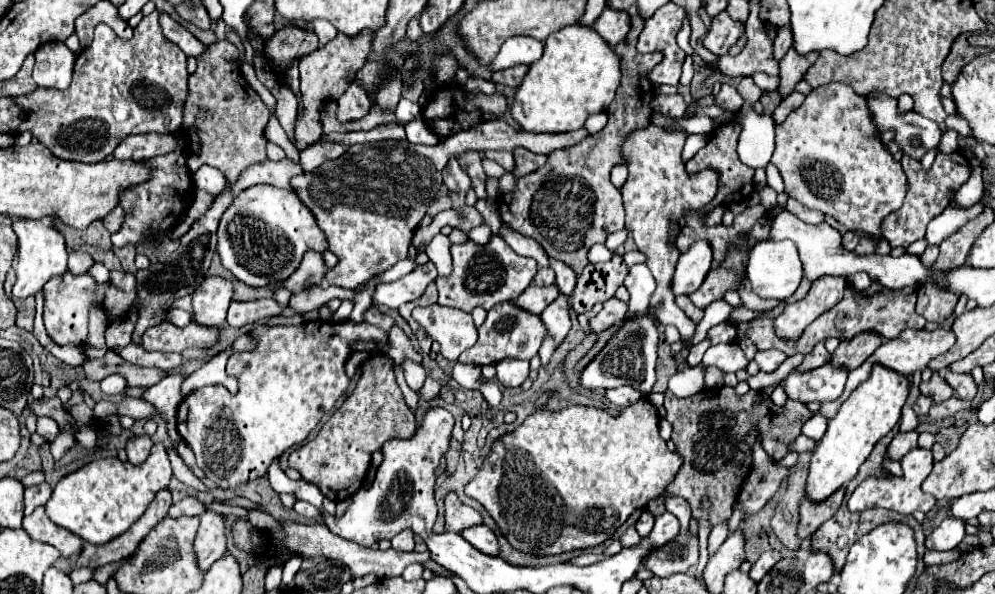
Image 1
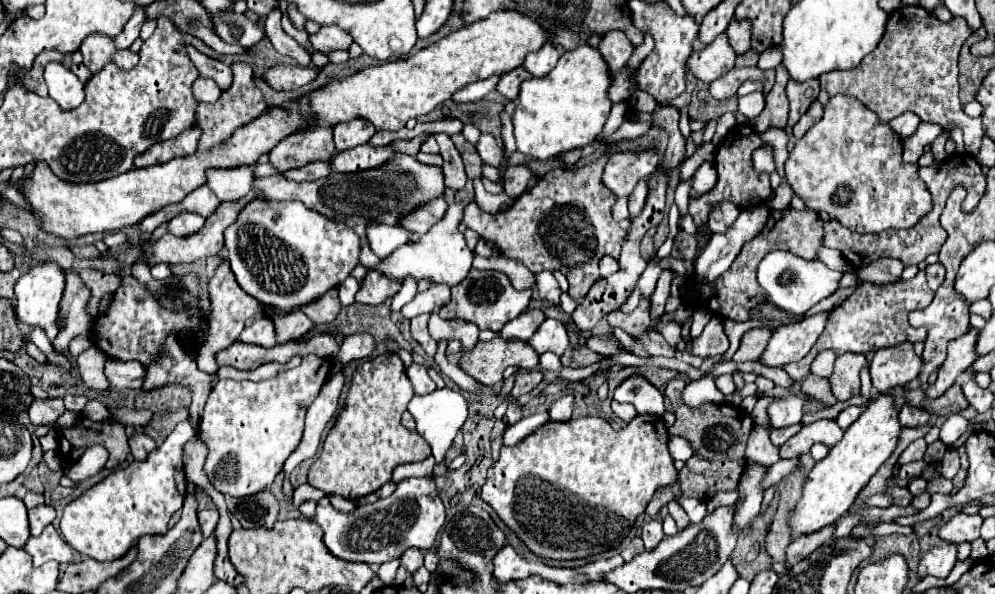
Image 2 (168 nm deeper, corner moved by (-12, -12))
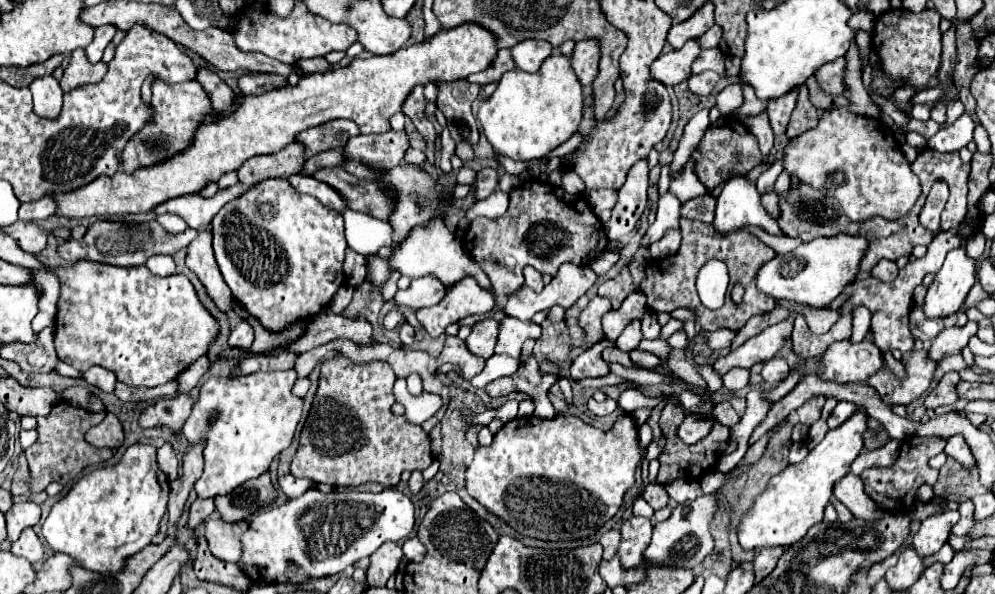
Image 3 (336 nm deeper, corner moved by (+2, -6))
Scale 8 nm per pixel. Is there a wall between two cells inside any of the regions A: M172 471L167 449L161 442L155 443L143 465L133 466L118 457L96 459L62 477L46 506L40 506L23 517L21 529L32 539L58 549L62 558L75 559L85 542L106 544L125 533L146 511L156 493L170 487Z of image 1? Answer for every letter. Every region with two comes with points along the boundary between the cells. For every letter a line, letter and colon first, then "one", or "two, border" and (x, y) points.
A: two, border (45, 506), (44, 512), (50, 519), (60, 526), (71, 530), (84, 542)

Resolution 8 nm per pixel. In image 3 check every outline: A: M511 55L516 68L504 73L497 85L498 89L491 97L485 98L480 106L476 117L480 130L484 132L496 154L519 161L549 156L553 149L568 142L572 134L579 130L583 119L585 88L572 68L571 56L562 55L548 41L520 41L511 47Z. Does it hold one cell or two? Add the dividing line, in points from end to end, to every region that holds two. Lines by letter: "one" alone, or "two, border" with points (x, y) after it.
A: two, border (554, 49), (535, 71), (527, 72), (516, 68)

